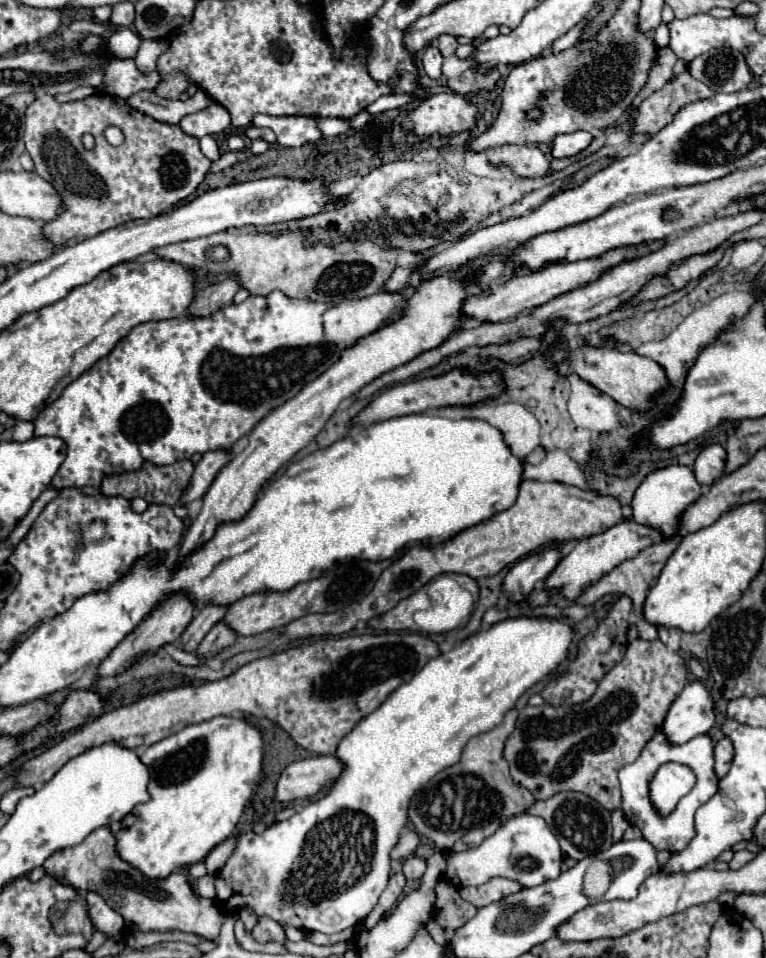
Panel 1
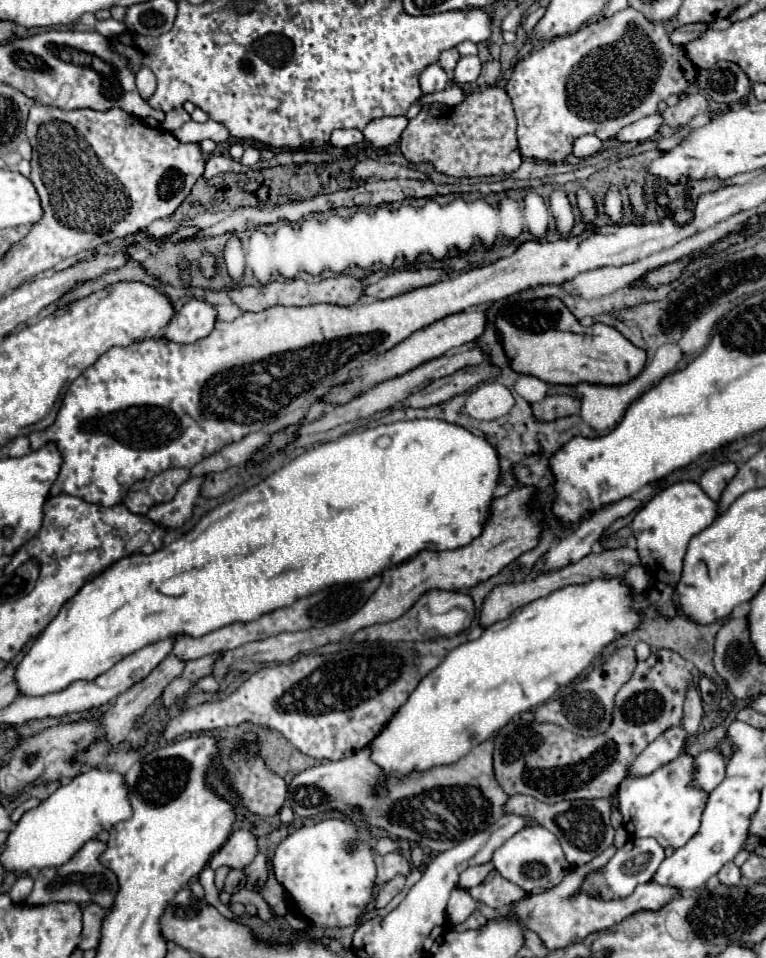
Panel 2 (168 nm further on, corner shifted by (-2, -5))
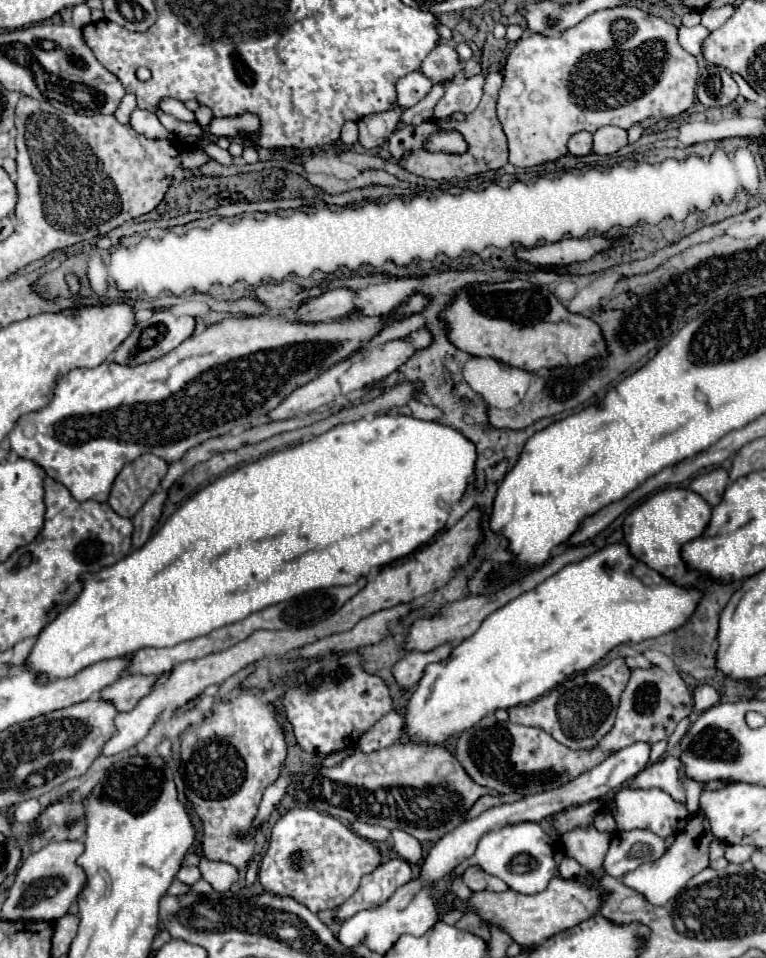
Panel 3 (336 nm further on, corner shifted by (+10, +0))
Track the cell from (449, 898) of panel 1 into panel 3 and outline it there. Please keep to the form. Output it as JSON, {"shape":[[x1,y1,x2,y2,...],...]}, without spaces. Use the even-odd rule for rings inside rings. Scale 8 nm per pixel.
{"shape":[[464,912,464,916,456,922,456,926,462,928,462,930,468,930,468,932,480,936,480,938,484,938,486,942,488,942,488,938,490,938,488,922,484,922,476,912]]}

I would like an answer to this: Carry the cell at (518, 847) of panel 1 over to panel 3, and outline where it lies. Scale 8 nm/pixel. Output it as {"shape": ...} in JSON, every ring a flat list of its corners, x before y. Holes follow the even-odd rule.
{"shape":[[520,822,484,834,482,840,478,842,474,856,454,868,454,876,462,876,464,870,470,866,480,866,488,874,504,880,512,890,520,894,538,894,540,890,546,890,550,878,558,874,554,854,556,854,556,842,540,828,540,824]]}

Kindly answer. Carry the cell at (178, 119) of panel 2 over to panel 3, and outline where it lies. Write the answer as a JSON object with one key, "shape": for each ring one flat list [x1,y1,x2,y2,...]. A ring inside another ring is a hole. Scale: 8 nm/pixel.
{"shape":[[162,98,160,100,160,106,158,106,162,112,166,114,172,114,176,116,178,120,184,120,184,122,194,122,194,112,190,112,180,100,174,100,174,98]]}

